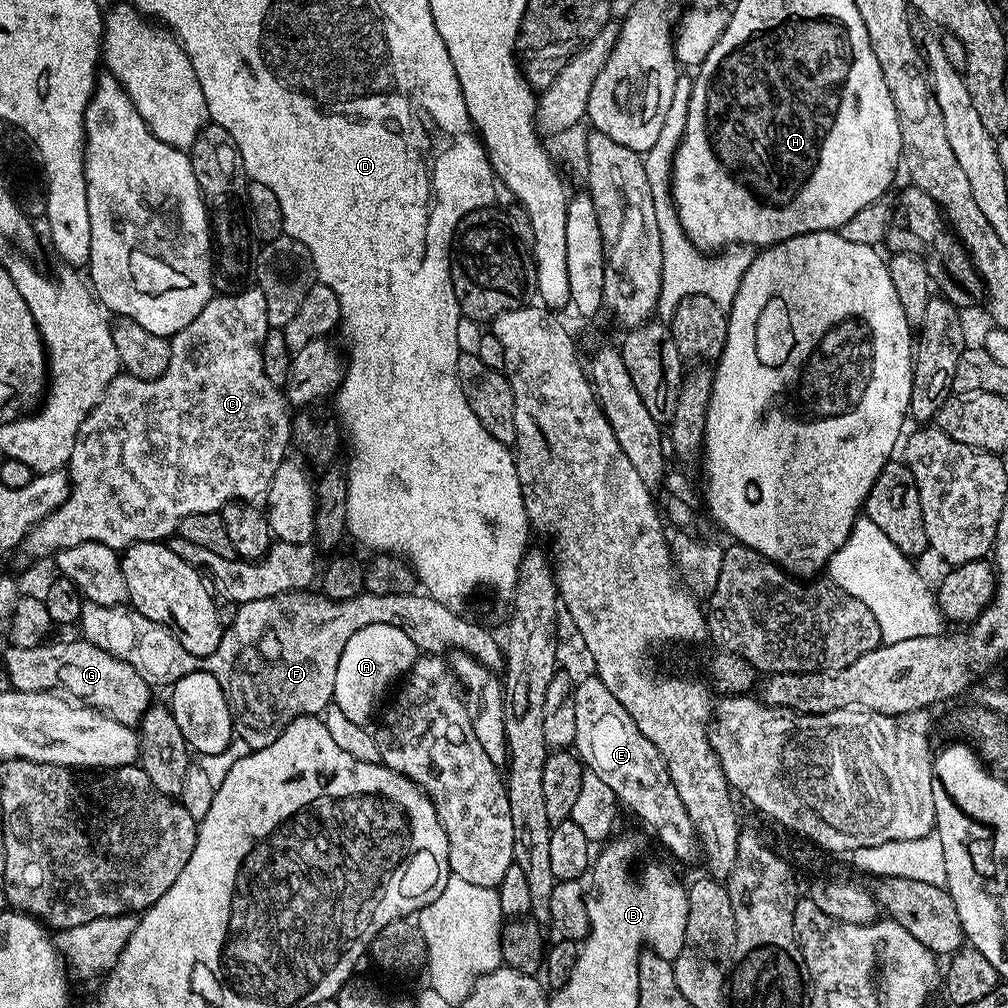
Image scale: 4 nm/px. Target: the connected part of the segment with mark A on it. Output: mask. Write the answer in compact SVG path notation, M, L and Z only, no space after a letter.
M371 624L363 626L348 642L338 661L332 699L350 718L350 722L367 725L380 695L401 678L407 676L416 660L418 649L410 642L410 634L404 634L398 626Z

